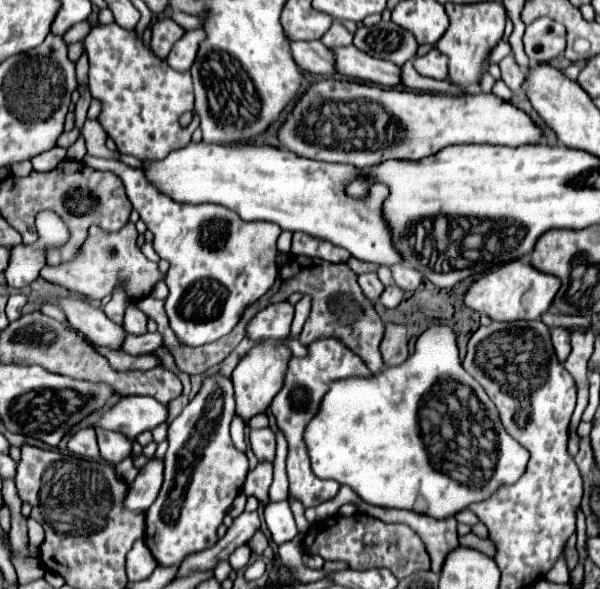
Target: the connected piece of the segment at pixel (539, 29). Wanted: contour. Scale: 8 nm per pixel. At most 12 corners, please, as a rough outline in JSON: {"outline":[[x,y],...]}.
{"outline":[[539,17],[523,43],[531,63],[551,61],[565,47],[563,25]]}

